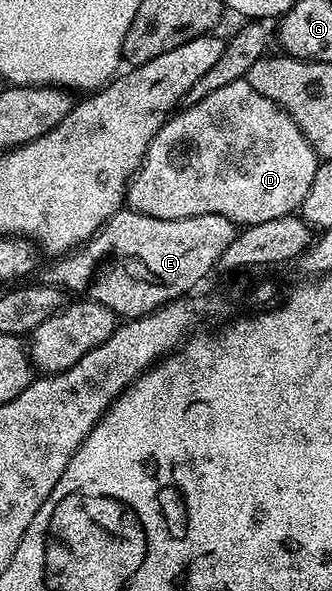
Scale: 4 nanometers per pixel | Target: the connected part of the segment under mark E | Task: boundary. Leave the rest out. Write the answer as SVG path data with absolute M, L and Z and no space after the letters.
M126 206L119 209L119 211L113 213L109 219L99 228L91 239L80 244L78 248L73 252L67 253L66 256L61 256L50 261L51 265L44 270L43 276L41 276L42 283L51 284L54 288L62 288L64 293L71 294L76 292L76 297L82 298L84 301L92 304L100 304L105 306L111 312L114 312L116 317L122 318L124 321L136 320L142 316L147 316L150 312L155 312L163 305L168 304L170 300L178 300L186 297L207 275L212 271L216 271L221 254L225 254L225 250L229 246L229 242L233 242L237 231L237 225L233 221L227 218L221 218L219 214L197 214L196 216L190 216L189 218L173 218L172 220L166 220L165 218L153 218L149 214L141 214L140 212L134 212L131 208Z

